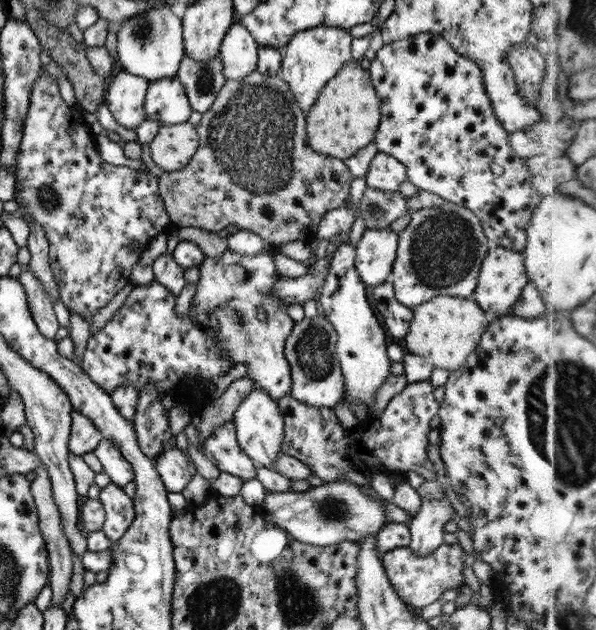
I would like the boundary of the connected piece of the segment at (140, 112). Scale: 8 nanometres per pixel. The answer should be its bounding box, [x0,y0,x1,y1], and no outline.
[105,68,149,130]

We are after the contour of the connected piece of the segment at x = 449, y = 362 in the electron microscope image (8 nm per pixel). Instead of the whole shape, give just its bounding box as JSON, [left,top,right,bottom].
[401,295,489,371]

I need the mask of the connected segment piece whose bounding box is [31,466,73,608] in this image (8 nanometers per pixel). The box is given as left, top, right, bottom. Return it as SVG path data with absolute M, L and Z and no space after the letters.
M38 466L36 470L36 479L31 482L31 493L33 496L33 501L37 506L37 513L39 516L39 529L44 537L44 542L47 546L48 562L51 571L49 572L49 584L53 590L53 599L51 600L51 605L60 605L62 608L62 603L69 590L70 577L72 576L72 557L73 552L71 551L71 546L67 536L65 535L61 514L58 505L55 503L52 484L50 483L49 474L45 466Z

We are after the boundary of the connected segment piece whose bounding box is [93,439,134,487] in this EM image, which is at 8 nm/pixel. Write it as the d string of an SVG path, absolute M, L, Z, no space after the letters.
M102 439L93 453L102 463L103 472L110 477L111 483L123 487L128 482L133 482L134 470L132 466L112 441Z

